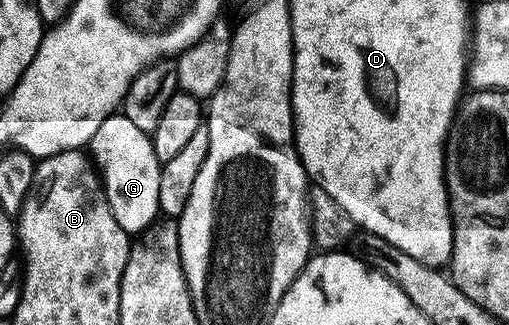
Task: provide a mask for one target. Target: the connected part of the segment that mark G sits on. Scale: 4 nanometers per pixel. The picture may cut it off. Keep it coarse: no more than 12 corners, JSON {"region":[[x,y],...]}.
{"region":[[122,114],[97,126],[89,156],[128,234],[156,223],[151,136]]}

